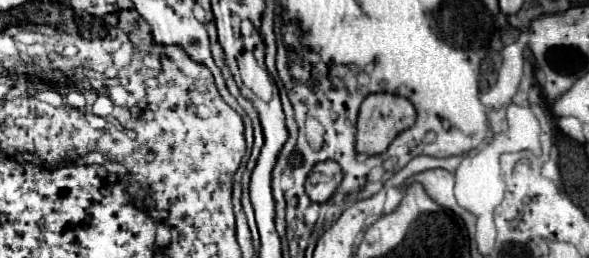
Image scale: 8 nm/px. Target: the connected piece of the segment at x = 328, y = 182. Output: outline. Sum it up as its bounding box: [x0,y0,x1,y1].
[306,160,342,204]

